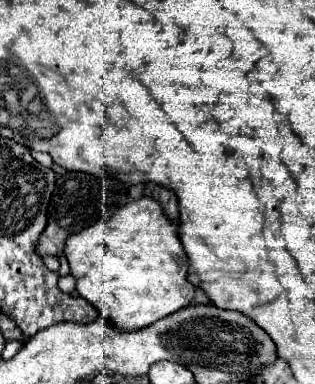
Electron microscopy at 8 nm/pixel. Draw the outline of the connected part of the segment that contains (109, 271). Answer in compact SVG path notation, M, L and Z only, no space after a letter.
M142 197L138 201L126 203L112 217L102 219L76 235L70 235L66 239L64 255L70 265L70 275L76 279L76 291L82 299L90 301L98 309L100 317L108 319L120 331L136 331L148 327L150 323L188 307L194 297L194 287L186 279L188 259L176 229L178 225L164 215L160 203L156 203L152 197Z

